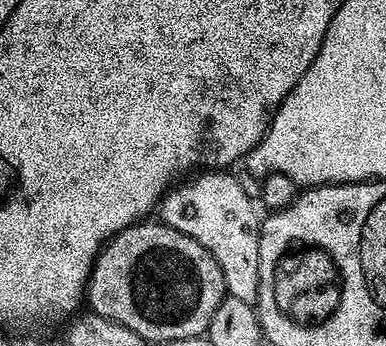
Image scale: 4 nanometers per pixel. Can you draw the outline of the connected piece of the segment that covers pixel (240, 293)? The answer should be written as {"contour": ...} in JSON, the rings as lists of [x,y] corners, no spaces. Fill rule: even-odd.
{"contour":[[[201,171],[174,184],[159,202],[160,220],[175,231],[191,235],[219,263],[228,296],[253,305],[259,295],[261,221],[247,190],[229,171]]]}

